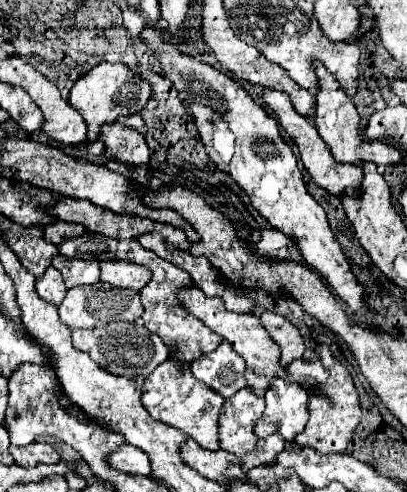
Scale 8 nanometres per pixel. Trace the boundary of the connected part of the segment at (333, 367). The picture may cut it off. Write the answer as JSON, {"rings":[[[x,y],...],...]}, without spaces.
{"rings":[[[316,343],[314,351],[320,357],[324,369],[330,373],[330,377],[328,377],[328,383],[318,385],[316,389],[308,391],[308,413],[310,413],[310,419],[308,419],[304,431],[300,435],[296,435],[294,443],[298,443],[300,447],[312,447],[320,455],[342,453],[342,451],[348,449],[352,431],[360,423],[358,391],[354,387],[350,371],[346,369],[346,365],[342,361],[338,361],[334,357],[334,353],[330,351],[330,347],[326,343]]]}

